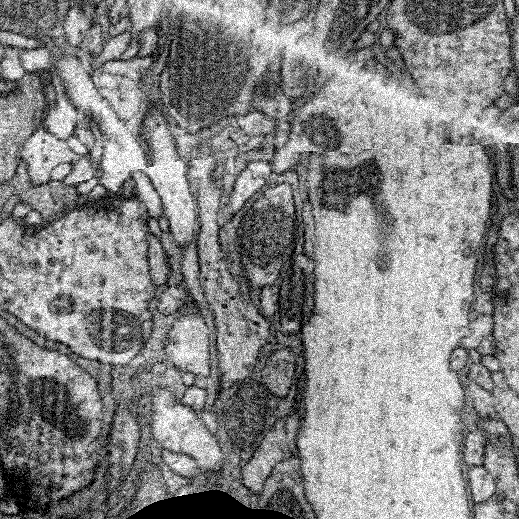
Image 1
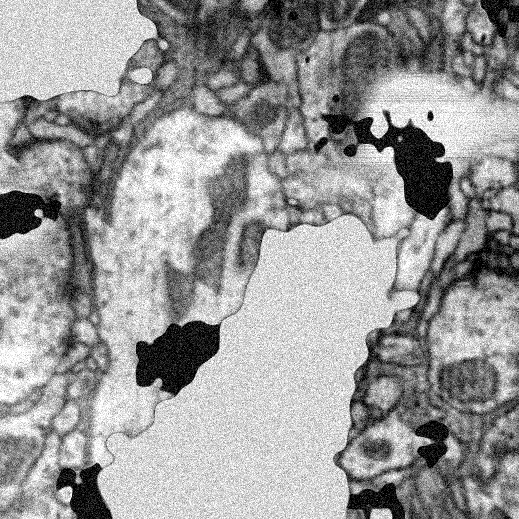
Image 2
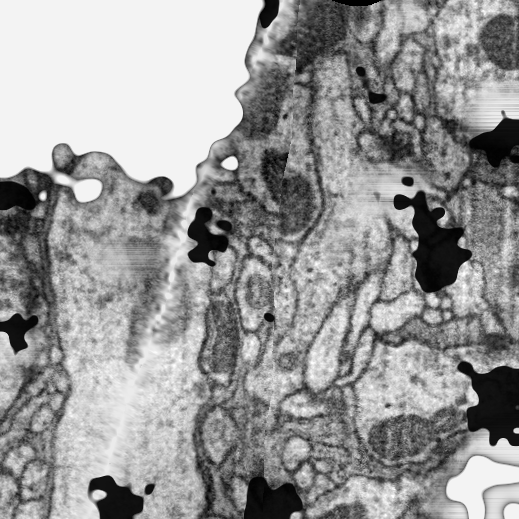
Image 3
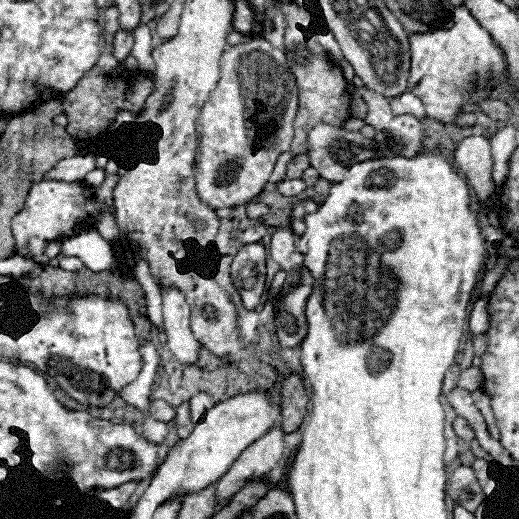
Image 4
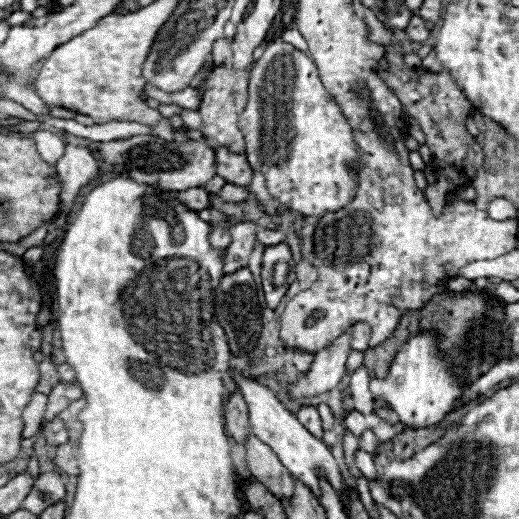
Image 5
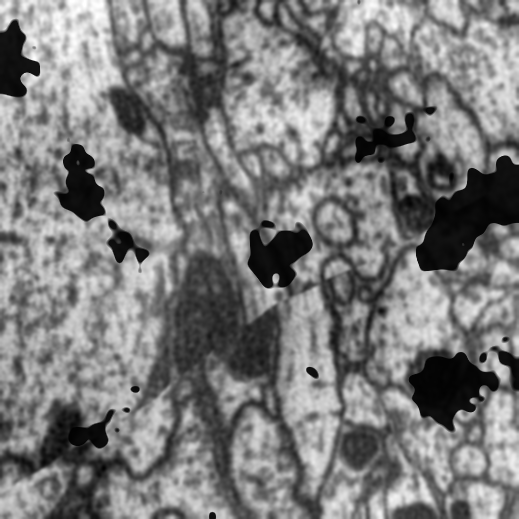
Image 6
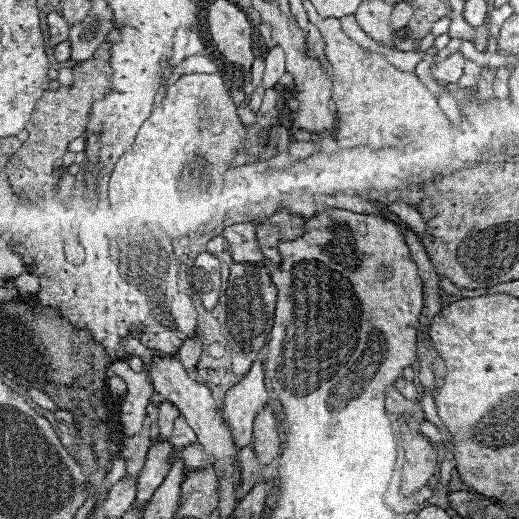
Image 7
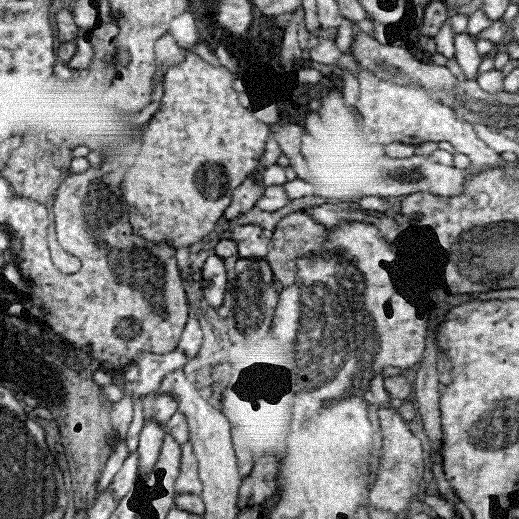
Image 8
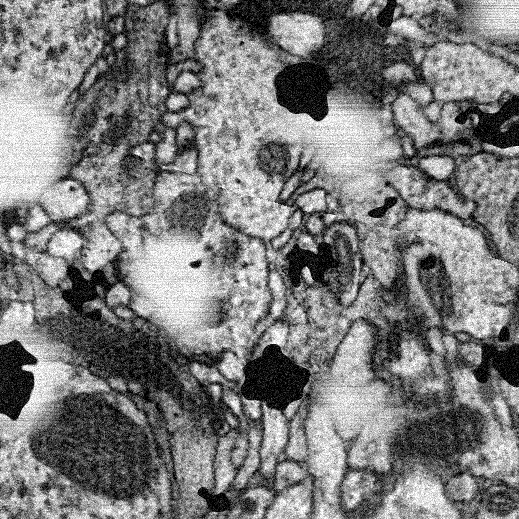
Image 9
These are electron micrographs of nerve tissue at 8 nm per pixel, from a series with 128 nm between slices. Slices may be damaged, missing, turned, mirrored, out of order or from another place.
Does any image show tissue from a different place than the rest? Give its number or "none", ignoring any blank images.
6

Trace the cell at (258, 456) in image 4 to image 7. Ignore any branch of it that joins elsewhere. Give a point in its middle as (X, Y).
(249, 468)

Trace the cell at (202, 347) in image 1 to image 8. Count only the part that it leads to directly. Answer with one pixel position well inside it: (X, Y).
(177, 427)

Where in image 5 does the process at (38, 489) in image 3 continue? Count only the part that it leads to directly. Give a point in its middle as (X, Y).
(48, 489)

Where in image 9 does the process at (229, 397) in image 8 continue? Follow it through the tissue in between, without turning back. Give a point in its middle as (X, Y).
(352, 367)

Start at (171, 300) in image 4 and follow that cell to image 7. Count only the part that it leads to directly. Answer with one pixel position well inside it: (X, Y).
(195, 403)

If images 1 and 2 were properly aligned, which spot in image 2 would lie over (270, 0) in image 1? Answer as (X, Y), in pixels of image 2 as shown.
(291, 36)

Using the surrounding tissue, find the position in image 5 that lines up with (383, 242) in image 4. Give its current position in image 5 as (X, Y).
(152, 258)

